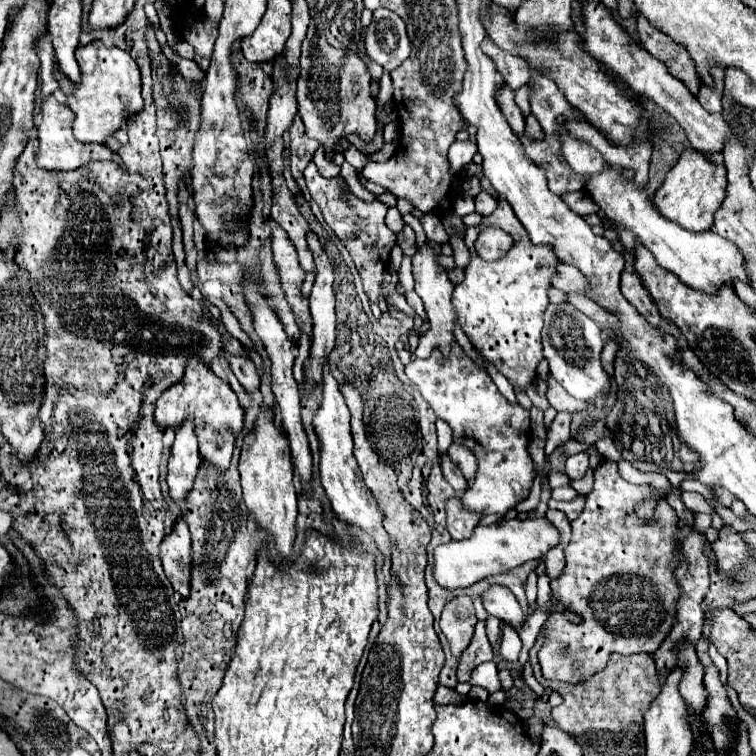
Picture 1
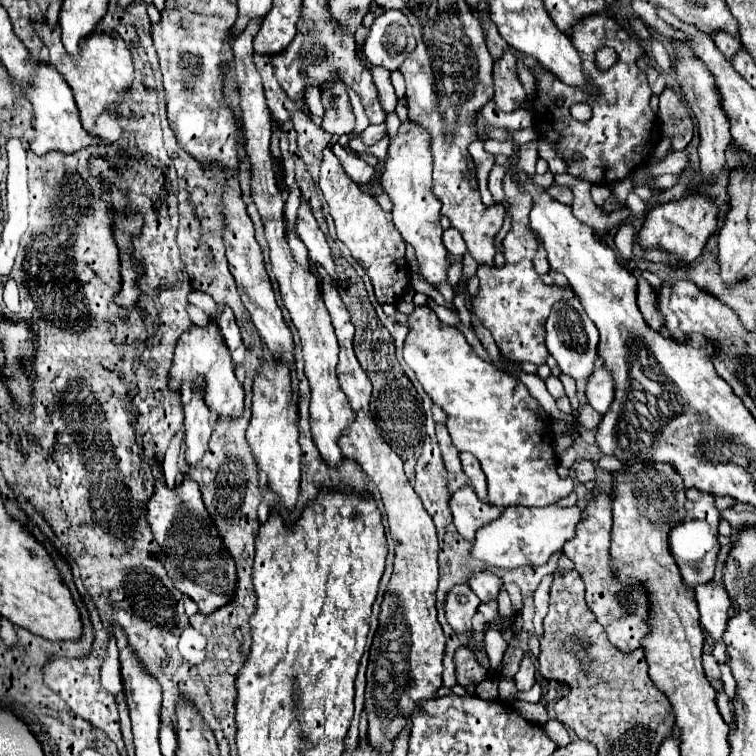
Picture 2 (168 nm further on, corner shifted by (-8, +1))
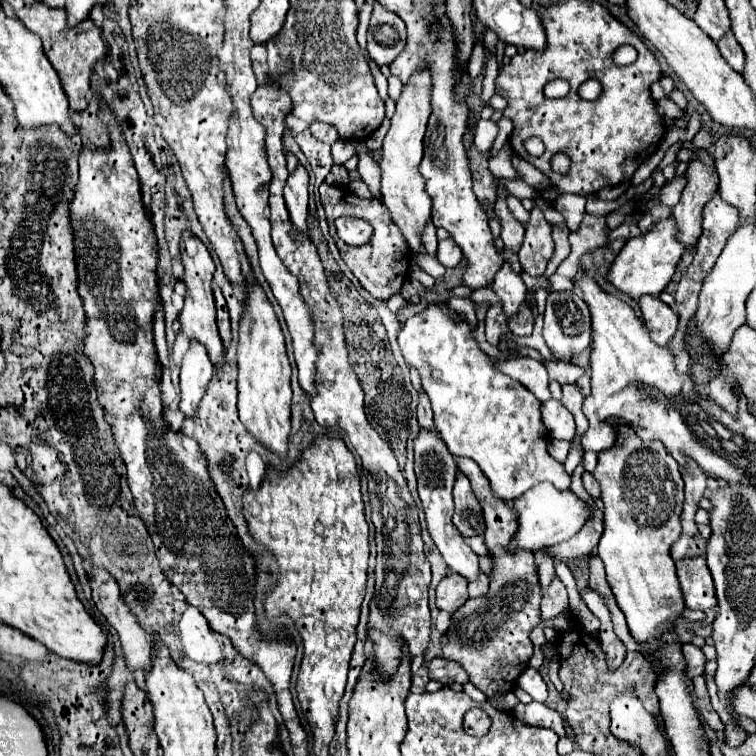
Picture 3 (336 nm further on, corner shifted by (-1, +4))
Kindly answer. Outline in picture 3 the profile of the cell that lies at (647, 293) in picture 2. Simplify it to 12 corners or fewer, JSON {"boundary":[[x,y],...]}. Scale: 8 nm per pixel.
{"boundary":[[641,297],[651,339],[665,347],[677,331],[677,313],[653,297]]}

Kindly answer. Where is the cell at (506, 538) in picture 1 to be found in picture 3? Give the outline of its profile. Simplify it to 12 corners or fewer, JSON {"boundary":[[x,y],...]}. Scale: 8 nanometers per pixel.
{"boundary":[[551,483],[515,499],[511,547],[543,549],[573,537],[587,503]]}

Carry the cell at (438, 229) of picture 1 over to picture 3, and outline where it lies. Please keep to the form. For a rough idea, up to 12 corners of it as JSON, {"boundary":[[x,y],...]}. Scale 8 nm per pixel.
{"boundary":[[453,239],[439,241],[437,259],[445,267],[457,267],[463,259]]}

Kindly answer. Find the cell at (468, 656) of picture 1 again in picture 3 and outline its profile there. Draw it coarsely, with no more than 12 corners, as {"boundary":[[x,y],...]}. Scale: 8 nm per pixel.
{"boundary":[[431,659],[429,679],[443,685],[469,681],[459,663]]}

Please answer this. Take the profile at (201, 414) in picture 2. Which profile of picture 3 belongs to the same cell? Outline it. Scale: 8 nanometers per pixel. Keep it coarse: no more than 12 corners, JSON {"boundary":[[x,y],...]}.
{"boundary":[[191,341],[181,361],[181,411],[191,417],[215,367]]}

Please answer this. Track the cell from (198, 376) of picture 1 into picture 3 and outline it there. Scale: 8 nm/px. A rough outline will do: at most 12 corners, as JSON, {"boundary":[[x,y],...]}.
{"boundary":[[189,229],[179,247],[187,285],[181,333],[215,365],[223,343],[211,291],[215,263]]}

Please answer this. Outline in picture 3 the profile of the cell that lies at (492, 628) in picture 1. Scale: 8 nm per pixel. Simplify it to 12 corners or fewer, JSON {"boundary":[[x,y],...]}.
{"boundary":[[481,571],[469,583],[469,597],[485,595],[489,577]]}

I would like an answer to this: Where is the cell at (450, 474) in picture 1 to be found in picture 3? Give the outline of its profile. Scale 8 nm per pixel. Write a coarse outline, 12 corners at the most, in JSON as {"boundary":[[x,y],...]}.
{"boundary":[[425,391],[419,393],[417,417],[423,429],[435,429]]}

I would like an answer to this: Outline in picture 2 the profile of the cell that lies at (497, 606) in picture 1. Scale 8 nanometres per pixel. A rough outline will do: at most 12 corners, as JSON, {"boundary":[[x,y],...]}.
{"boundary":[[472,574],[468,586],[486,604],[498,600],[504,582],[496,574]]}

